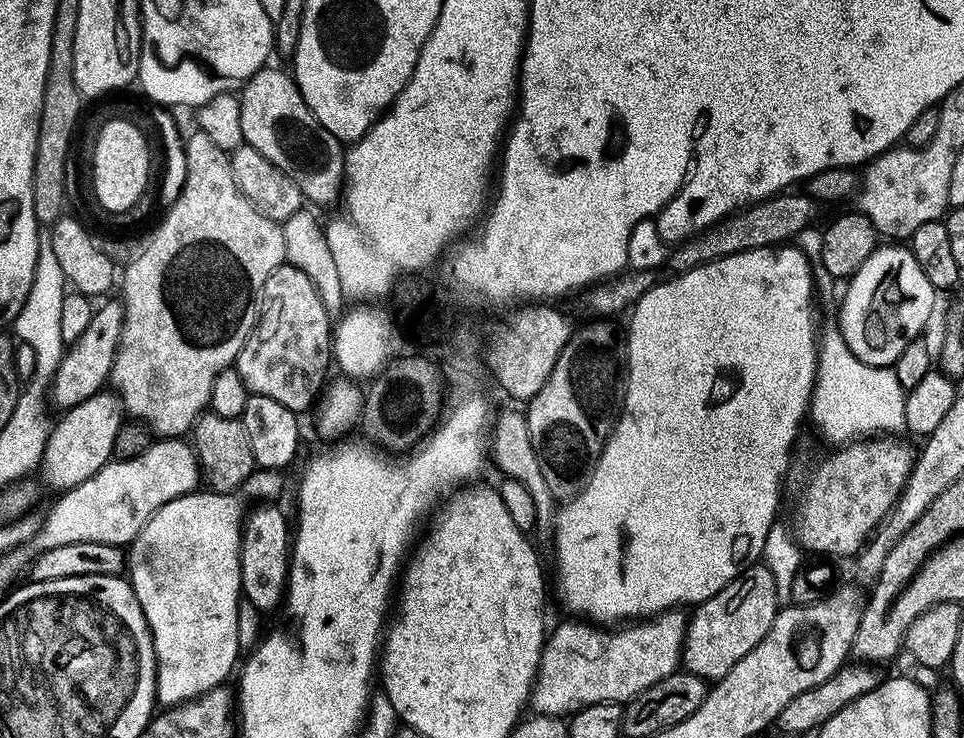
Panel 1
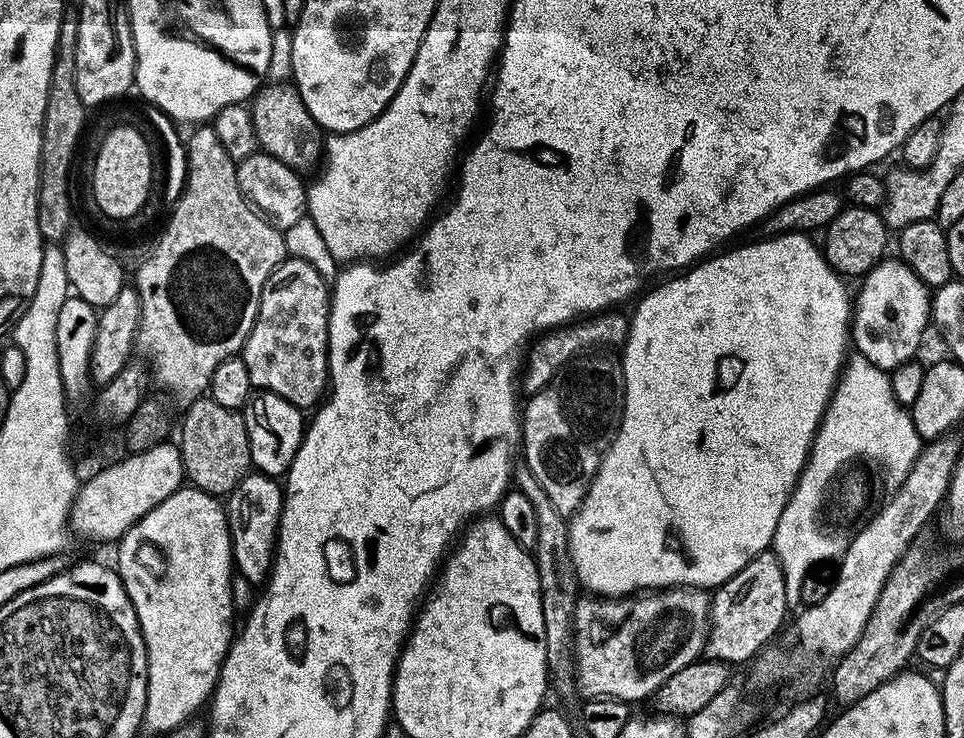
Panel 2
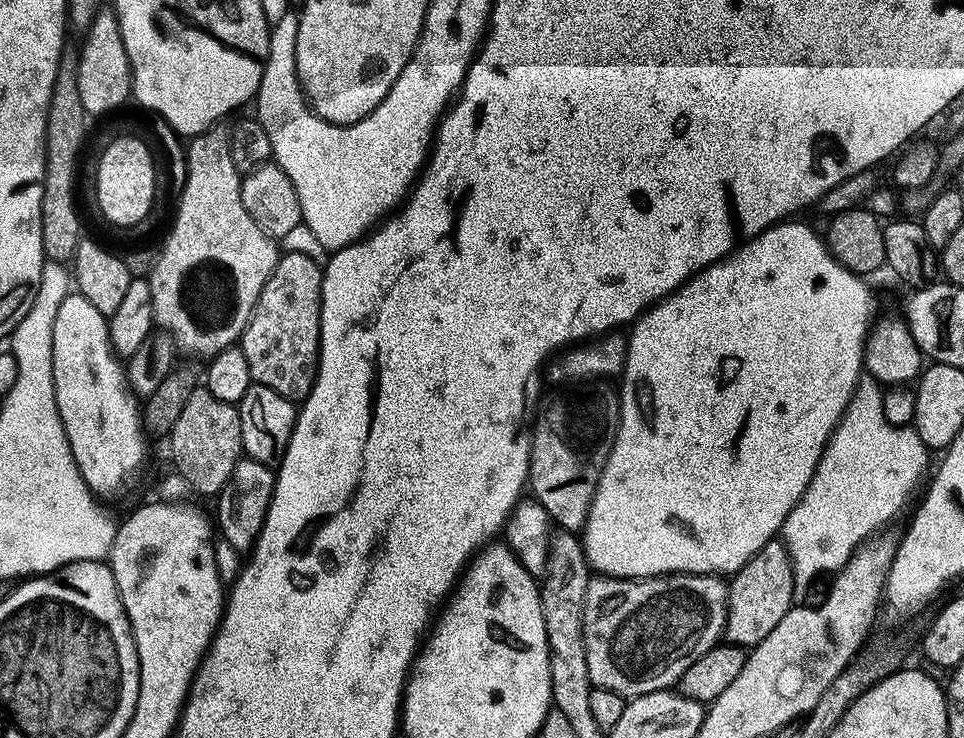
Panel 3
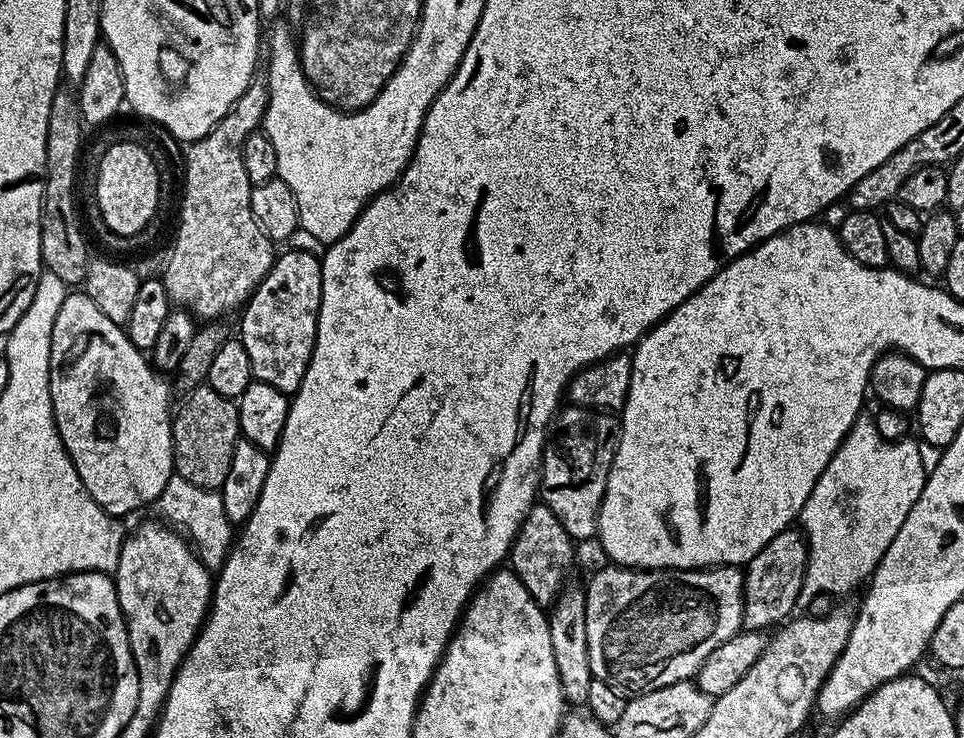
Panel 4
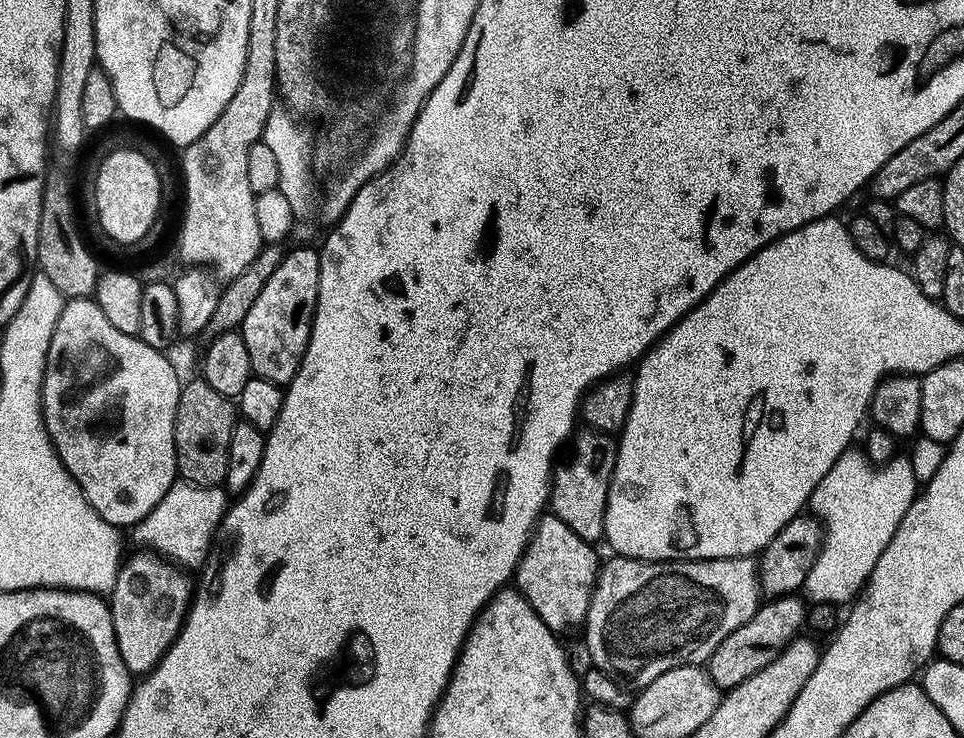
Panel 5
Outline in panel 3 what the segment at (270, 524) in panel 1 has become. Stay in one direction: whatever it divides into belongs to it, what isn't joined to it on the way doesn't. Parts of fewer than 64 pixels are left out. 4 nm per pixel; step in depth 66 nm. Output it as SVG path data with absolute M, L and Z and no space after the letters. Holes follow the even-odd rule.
M241 458L234 466L229 481L222 486L219 495L215 497L214 522L219 535L226 542L230 542L230 546L238 554L251 553L252 547L255 546L256 539L266 522L266 510L270 510L275 485L276 473L269 465Z

